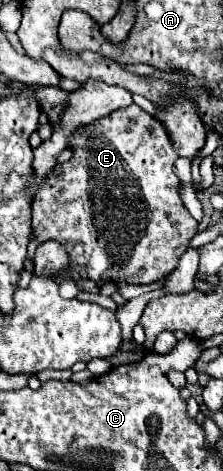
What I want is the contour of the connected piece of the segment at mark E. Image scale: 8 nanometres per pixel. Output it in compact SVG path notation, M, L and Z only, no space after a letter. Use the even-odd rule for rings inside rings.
M131 104L93 124L77 128L67 146L73 150L71 160L57 164L53 172L45 176L33 200L33 238L37 244L55 240L69 254L69 266L51 276L51 280L61 284L63 280L74 279L77 286L87 287L83 291L98 294L105 282L151 284L173 272L181 254L189 248L191 238L197 234L197 220L181 202L179 178L173 172L173 164L179 156L165 126L137 104ZM81 278L93 280L95 284L88 286Z

